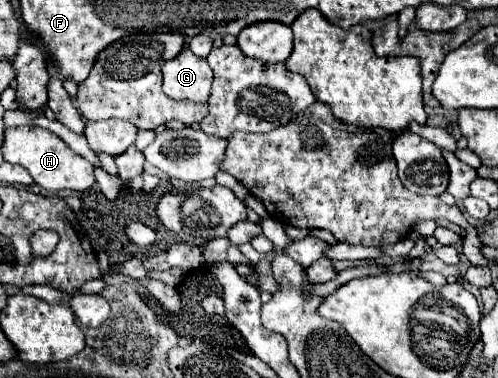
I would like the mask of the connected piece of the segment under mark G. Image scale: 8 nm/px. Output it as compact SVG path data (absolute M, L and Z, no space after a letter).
M183 47L175 59L163 63L161 73L163 91L171 99L189 99L195 103L209 99L213 71L207 59L199 59L189 47Z

